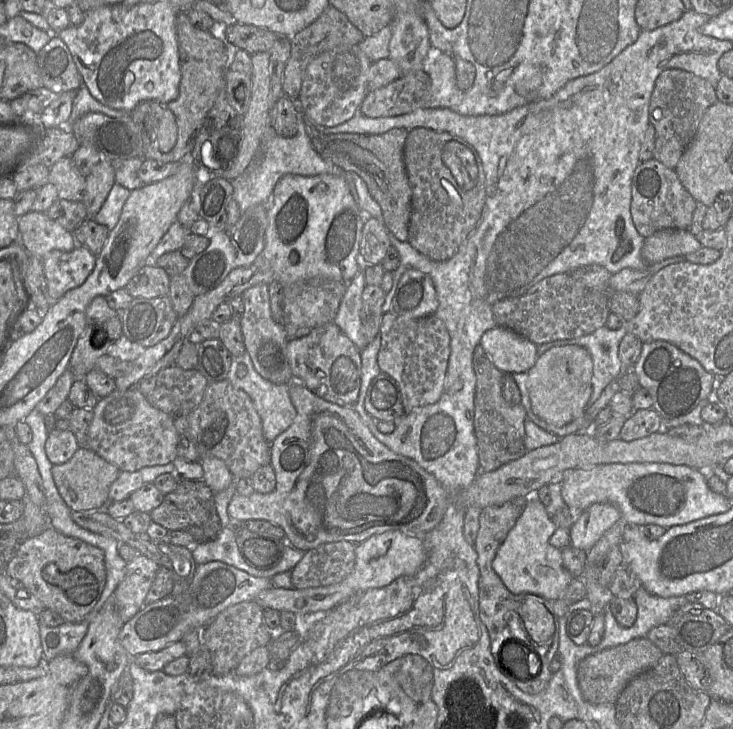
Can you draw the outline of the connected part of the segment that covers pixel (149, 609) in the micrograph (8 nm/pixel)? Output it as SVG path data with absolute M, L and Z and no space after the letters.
M220 561L197 565L193 580L185 592L169 595L144 607L119 632L119 642L130 657L145 652L160 651L172 643L181 641L191 630L205 628L229 606L254 601L259 593L273 586L269 578L255 577Z

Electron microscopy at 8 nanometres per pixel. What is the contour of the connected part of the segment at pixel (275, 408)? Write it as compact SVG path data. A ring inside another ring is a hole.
M247 351L242 355L232 357L227 380L237 389L246 392L257 410L263 426L265 439L272 443L273 440L288 429L296 418L296 409L292 404L288 384L274 384L264 379L254 368Z

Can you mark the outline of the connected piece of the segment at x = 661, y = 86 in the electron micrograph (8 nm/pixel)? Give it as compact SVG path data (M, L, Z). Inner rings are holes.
M681 69L661 72L655 81L648 111L649 123L656 131L653 158L667 168L675 169L705 111L717 101L716 89L707 80Z

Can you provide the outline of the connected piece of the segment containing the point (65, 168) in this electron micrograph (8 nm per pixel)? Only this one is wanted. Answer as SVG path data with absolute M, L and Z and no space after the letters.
M71 157L62 158L49 168L48 182L56 187L58 199L83 201L85 177L76 170Z

